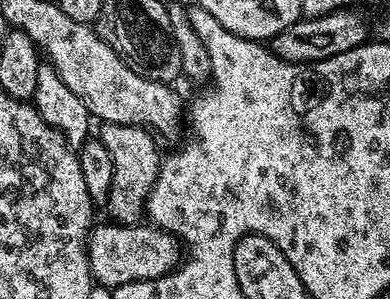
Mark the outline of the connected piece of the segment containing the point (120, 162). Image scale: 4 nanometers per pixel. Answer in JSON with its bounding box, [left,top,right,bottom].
[99,123,162,225]

